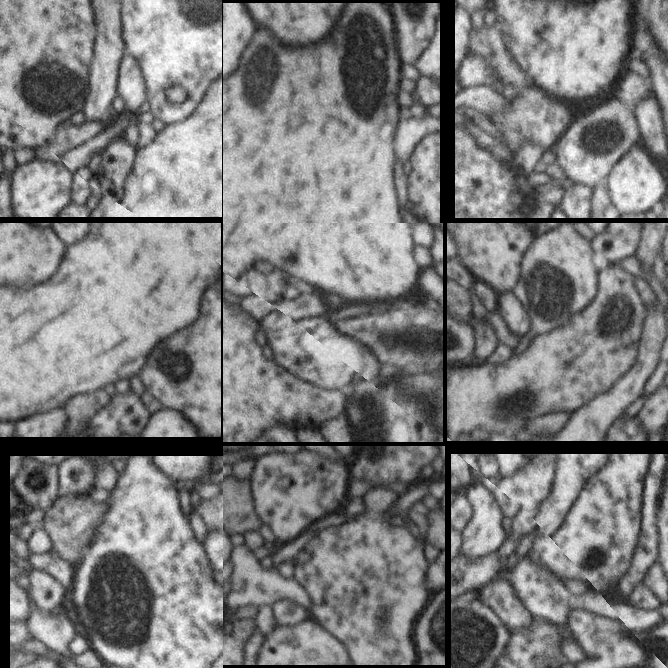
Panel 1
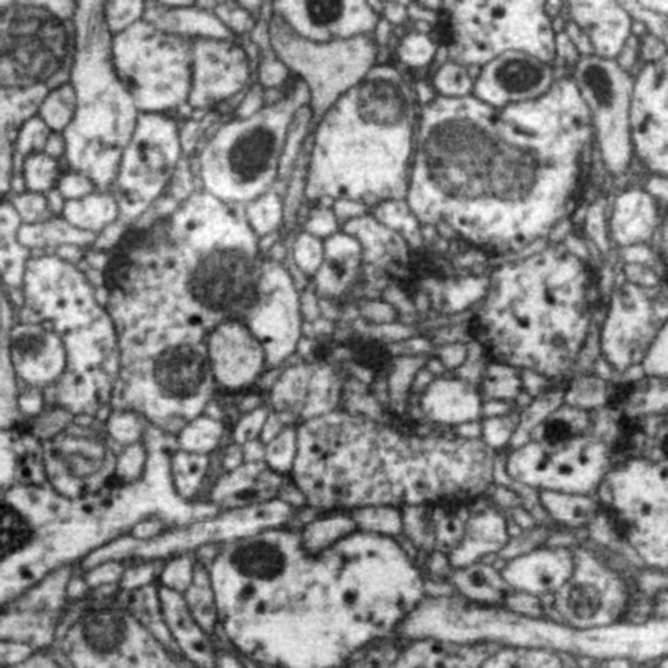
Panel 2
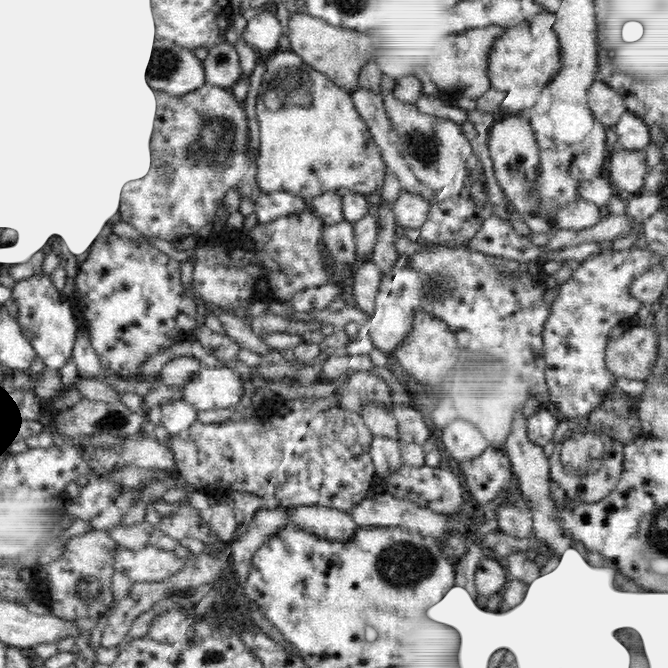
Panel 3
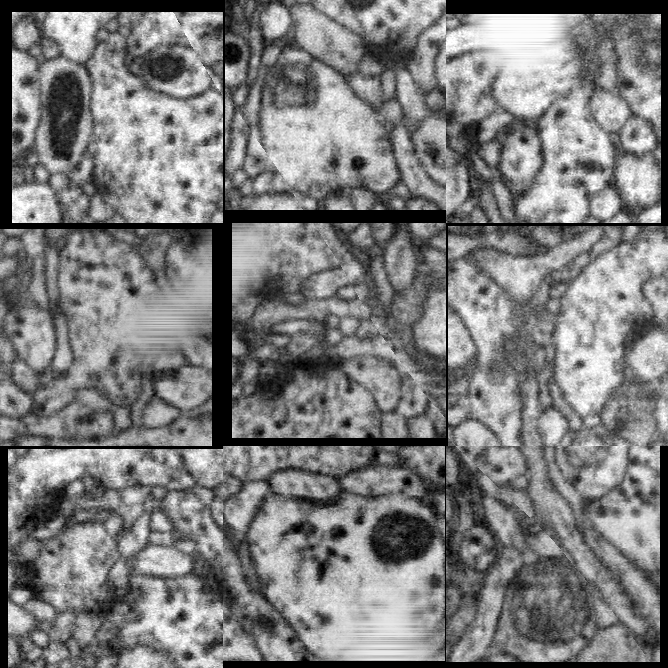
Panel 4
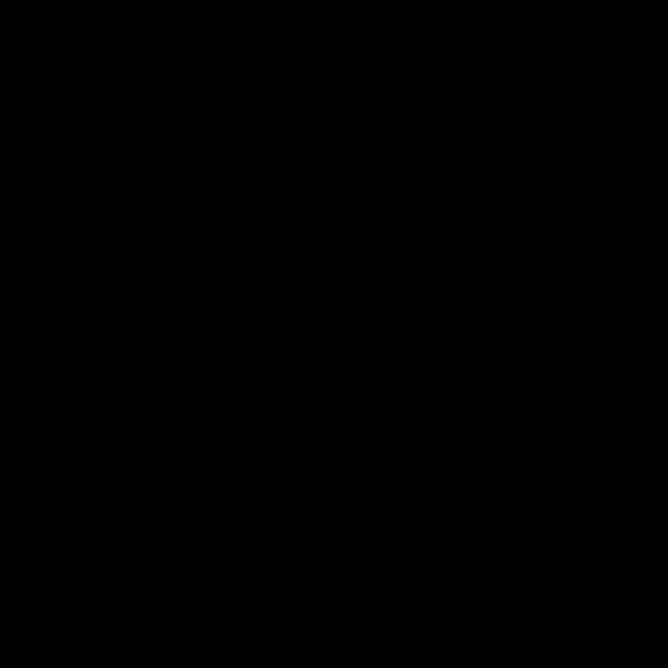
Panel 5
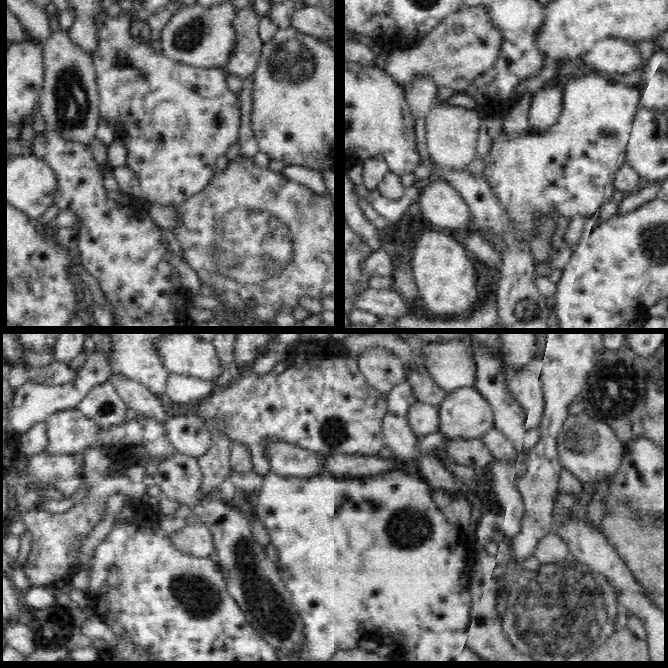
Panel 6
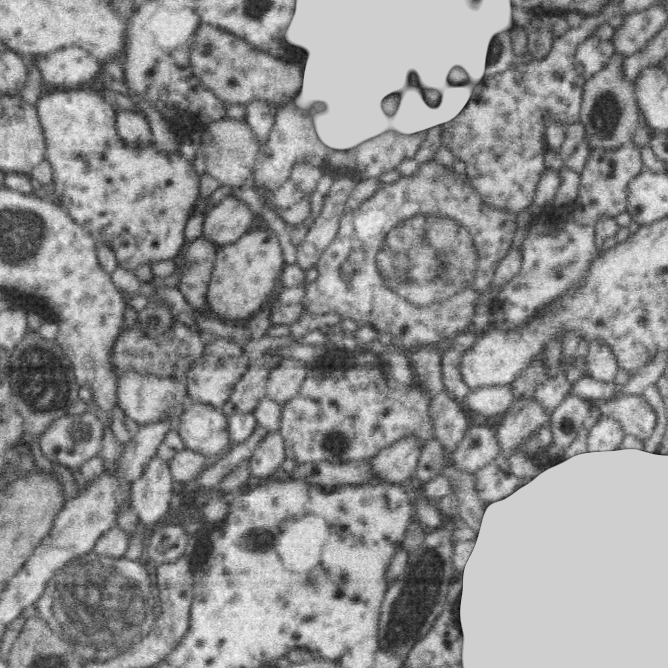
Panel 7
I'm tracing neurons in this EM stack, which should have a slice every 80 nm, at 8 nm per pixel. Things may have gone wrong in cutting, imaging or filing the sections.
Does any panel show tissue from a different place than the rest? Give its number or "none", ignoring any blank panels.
1

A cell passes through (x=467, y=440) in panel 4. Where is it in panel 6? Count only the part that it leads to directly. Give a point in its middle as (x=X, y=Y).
(x=463, y=414)

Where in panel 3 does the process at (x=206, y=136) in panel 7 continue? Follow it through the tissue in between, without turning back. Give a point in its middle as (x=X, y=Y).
(x=440, y=158)

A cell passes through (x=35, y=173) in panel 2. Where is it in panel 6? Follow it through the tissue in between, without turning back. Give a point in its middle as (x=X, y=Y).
(x=659, y=147)

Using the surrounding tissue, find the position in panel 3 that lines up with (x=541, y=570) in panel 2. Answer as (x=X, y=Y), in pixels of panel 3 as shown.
(x=130, y=564)

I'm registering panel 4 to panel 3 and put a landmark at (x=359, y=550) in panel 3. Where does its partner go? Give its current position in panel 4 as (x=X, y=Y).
(x=355, y=527)

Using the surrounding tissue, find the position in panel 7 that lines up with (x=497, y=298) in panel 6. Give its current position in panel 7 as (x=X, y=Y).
(x=184, y=314)

